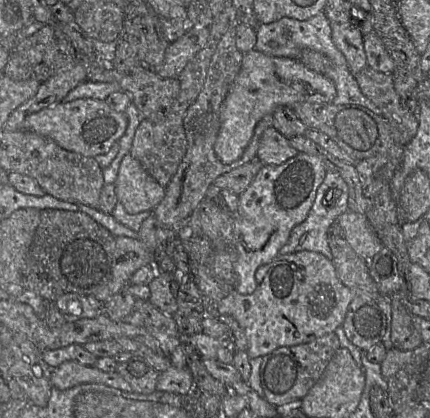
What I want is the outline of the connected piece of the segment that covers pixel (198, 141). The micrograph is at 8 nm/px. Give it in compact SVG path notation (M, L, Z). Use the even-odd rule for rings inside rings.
M236 25L230 27L221 37L211 58L202 90L194 103L188 108L184 117L184 130L187 141L186 153L176 173L165 187L165 194L160 203L152 210L152 214L163 224L176 227L186 219L192 211L205 199L208 187L220 175L251 162L257 158L260 139L266 129L273 126L273 116L264 116L256 125L253 136L242 156L230 163L221 162L214 150L221 121L222 104L240 72L243 53L236 47Z

